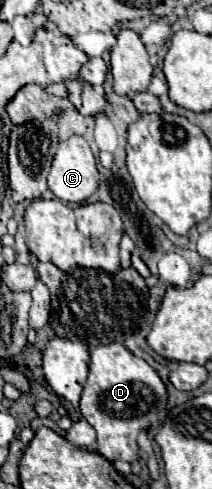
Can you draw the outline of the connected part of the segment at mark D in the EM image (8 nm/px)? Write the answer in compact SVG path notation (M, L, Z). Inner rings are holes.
M121 343L91 349L89 379L81 395L81 415L97 431L97 451L109 461L137 461L137 435L159 425L159 413L167 407L167 387L159 373L143 359L135 357Z

